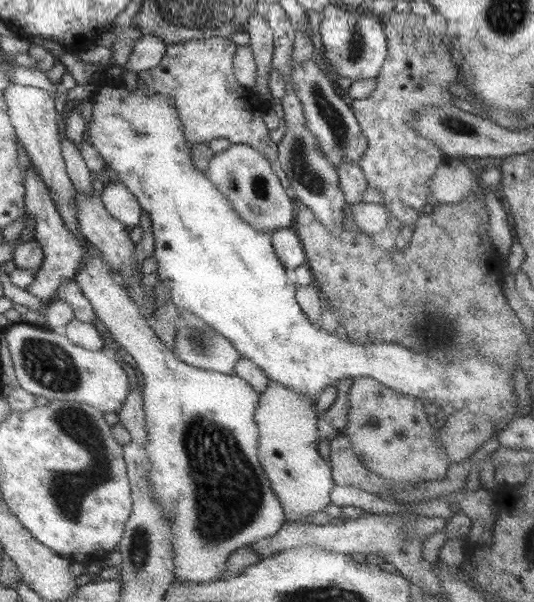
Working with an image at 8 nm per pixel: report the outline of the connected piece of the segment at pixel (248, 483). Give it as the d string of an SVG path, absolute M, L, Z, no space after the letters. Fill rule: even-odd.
M99 256L83 260L72 279L90 303L95 317L110 333L110 338L131 355L135 361L135 370L143 381L142 408L147 432L144 452L150 463L148 480L152 485L154 500L170 521L172 582L201 585L213 579L222 579L225 561L230 554L275 535L286 521L281 504L256 458L258 431L253 414L260 394L236 375L197 369L178 360L161 344L140 314L139 305L125 294L118 278Z

